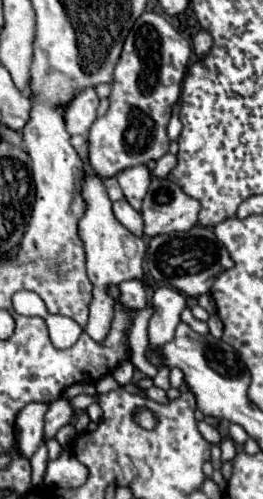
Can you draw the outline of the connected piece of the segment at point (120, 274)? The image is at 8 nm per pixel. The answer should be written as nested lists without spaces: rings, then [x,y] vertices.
[[[90,170],[84,172],[82,176],[82,198],[86,202],[84,216],[78,220],[78,236],[84,242],[84,252],[86,252],[86,270],[88,278],[94,284],[94,298],[90,302],[90,320],[86,326],[86,334],[100,342],[110,328],[112,322],[112,298],[106,294],[106,288],[110,284],[120,284],[130,278],[144,280],[144,270],[142,270],[142,260],[146,252],[146,244],[142,238],[130,234],[112,212],[112,200],[106,194],[106,188],[100,180],[100,176],[92,174]]]

